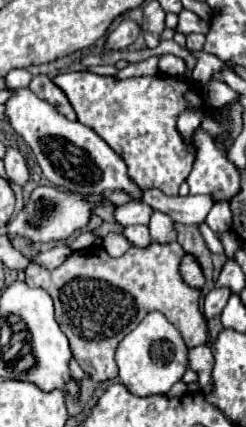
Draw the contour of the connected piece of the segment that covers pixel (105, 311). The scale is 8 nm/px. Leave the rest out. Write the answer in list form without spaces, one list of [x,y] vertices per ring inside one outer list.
[[[150,244],[148,248],[130,248],[124,256],[112,258],[102,246],[90,246],[84,250],[72,252],[58,268],[46,270],[44,266],[30,264],[26,268],[26,284],[44,288],[52,300],[56,310],[56,322],[60,324],[60,330],[66,334],[70,342],[72,356],[80,364],[80,368],[94,380],[94,382],[106,382],[114,380],[118,376],[118,368],[114,362],[114,350],[118,342],[130,334],[148,312],[158,310],[162,312],[182,334],[188,348],[206,344],[206,320],[200,312],[200,288],[192,288],[184,282],[180,276],[180,262],[184,258],[182,246],[176,244]]]

